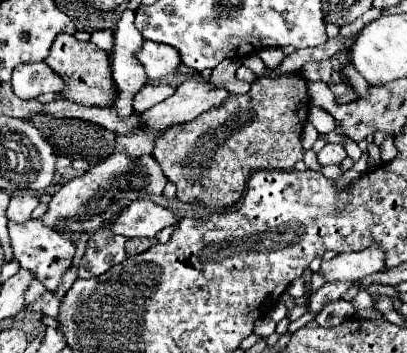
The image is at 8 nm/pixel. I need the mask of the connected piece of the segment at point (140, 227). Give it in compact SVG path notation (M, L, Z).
M133 201L123 213L111 223L111 231L125 237L155 237L163 227L175 225L177 215L169 209L149 201Z

